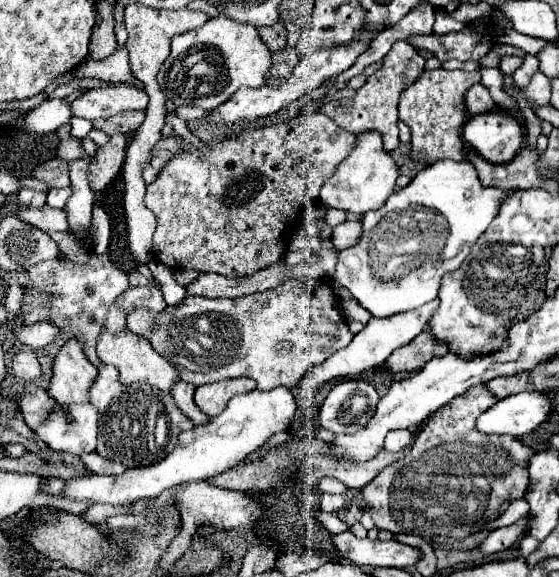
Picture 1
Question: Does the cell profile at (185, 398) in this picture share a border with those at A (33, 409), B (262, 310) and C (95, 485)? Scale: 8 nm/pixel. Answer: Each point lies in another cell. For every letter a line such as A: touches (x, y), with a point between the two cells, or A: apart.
A: apart
B: touches (189, 382)
C: touches (204, 423)

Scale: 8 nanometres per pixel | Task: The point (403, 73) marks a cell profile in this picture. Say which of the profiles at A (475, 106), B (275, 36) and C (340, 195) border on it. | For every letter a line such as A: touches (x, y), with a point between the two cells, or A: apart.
A: apart
B: apart
C: touches (380, 136)

